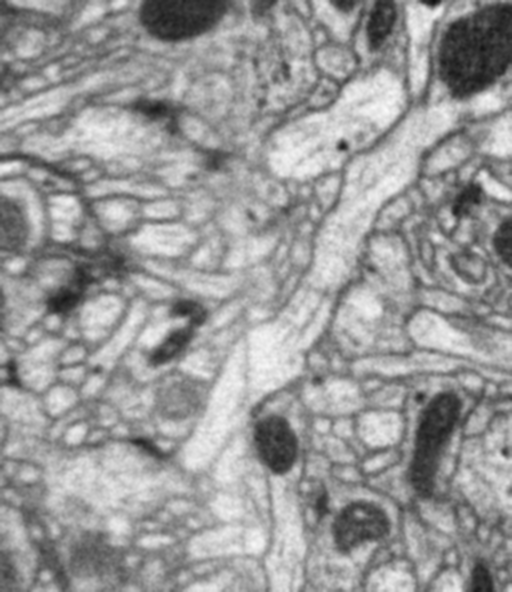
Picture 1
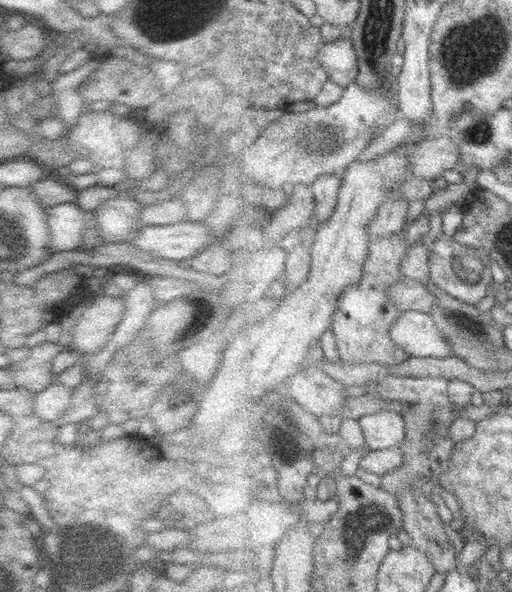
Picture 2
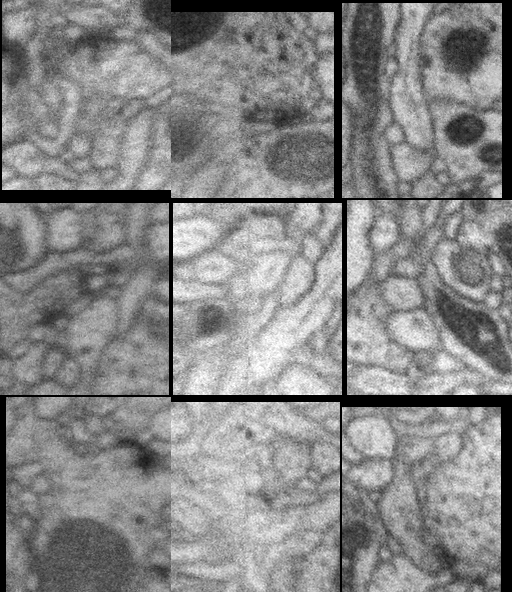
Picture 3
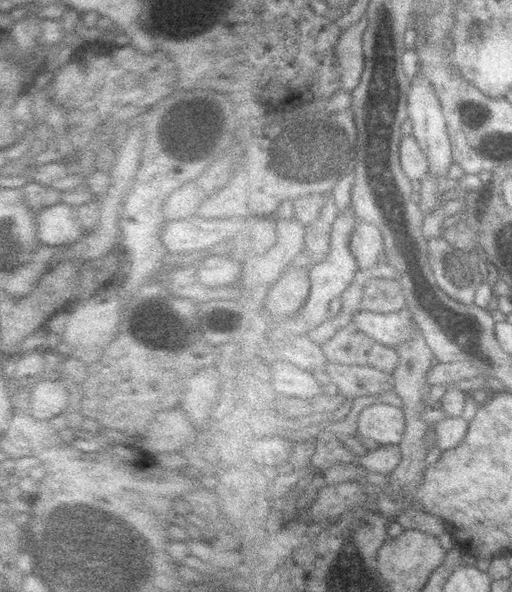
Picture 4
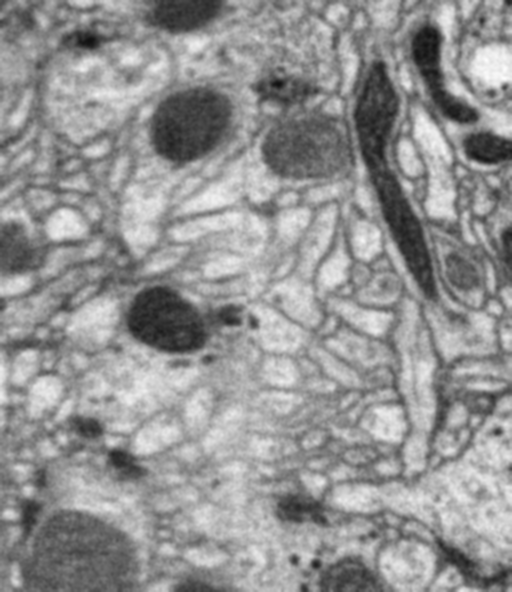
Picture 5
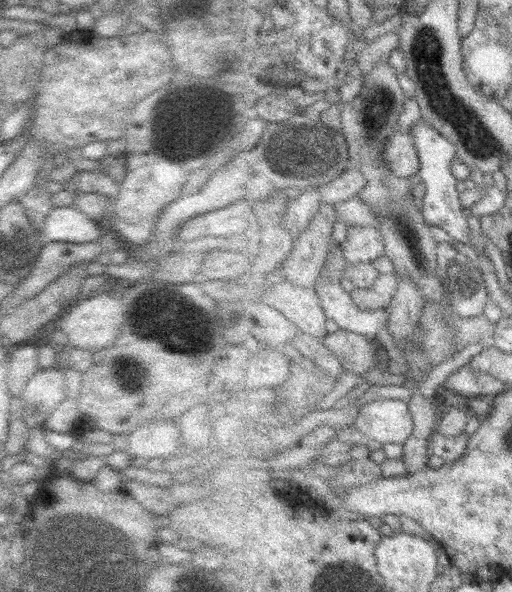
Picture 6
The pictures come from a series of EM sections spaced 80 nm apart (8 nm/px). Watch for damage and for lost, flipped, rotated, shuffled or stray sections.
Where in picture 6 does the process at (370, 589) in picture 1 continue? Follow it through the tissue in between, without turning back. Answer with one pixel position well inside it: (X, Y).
(409, 564)

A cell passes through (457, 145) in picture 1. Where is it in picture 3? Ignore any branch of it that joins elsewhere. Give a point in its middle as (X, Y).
(410, 164)

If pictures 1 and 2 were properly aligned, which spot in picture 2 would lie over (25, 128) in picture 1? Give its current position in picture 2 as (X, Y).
(23, 132)

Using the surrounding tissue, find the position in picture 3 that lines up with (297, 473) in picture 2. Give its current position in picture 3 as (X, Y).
(293, 479)

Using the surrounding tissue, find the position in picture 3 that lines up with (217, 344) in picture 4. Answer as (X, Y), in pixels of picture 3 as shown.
(220, 344)

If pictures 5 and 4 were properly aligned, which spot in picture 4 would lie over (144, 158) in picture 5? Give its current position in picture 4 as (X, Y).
(146, 161)

